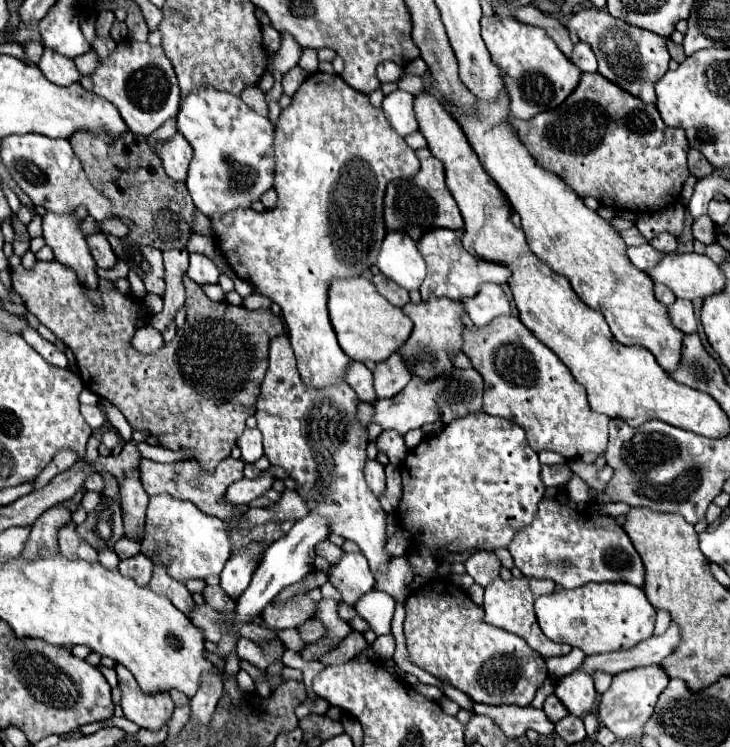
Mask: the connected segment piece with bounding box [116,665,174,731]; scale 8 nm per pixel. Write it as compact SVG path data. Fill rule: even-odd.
M116 665L116 673L118 673L118 685L122 689L124 717L134 721L138 727L144 727L150 731L158 731L160 727L164 727L174 711L174 703L170 695L142 693L134 675L122 665Z

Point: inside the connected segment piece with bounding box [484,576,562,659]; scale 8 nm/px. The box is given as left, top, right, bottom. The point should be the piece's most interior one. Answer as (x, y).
(509, 604)

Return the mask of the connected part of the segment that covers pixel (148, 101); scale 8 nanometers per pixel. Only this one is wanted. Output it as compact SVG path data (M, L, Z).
M126 39L118 43L118 47L106 61L100 61L96 71L92 73L92 81L94 93L114 103L128 129L136 135L150 135L164 121L176 117L178 113L180 89L172 63L164 55L162 47L152 47L148 43Z

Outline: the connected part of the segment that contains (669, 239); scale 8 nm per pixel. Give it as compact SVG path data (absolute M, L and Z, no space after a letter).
M660 233L660 235L656 235L656 237L650 241L650 245L652 245L654 249L662 251L662 253L674 253L678 243L676 243L676 237L674 237L674 235L670 235L670 233Z

